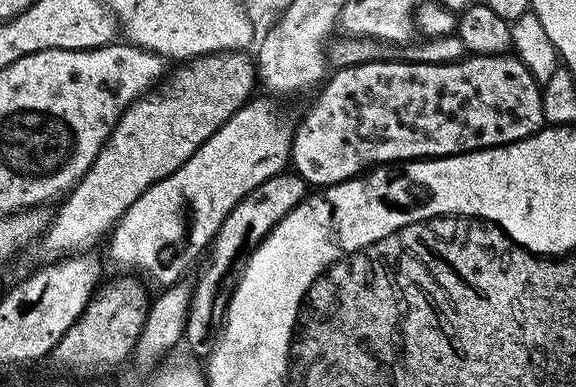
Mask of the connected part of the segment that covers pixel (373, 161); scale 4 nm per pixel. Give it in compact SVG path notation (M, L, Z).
M508 52L466 55L460 61L438 65L415 63L408 59L393 60L348 65L337 69L334 77L329 77L320 86L321 94L306 111L305 121L296 122L293 131L291 169L307 186L338 185L362 176L374 167L389 167L394 163L434 157L454 157L460 153L474 153L477 149L510 145L534 137L546 128L542 86L516 55Z

